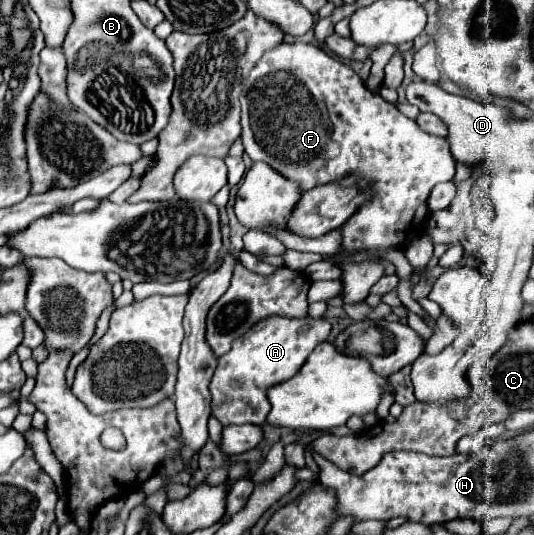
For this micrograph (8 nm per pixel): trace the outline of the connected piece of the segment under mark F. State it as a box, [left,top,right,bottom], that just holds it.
[240,43,456,251]

